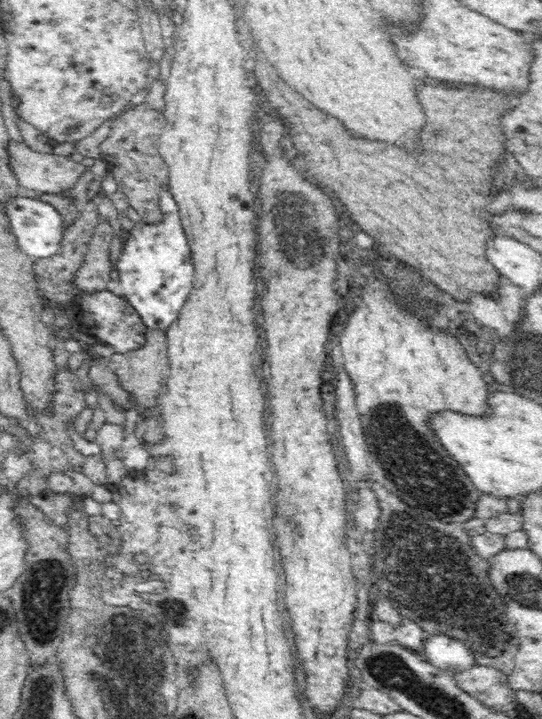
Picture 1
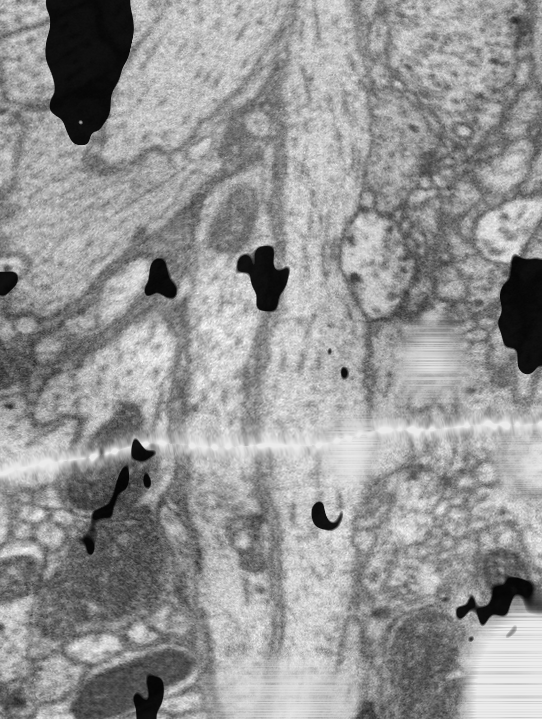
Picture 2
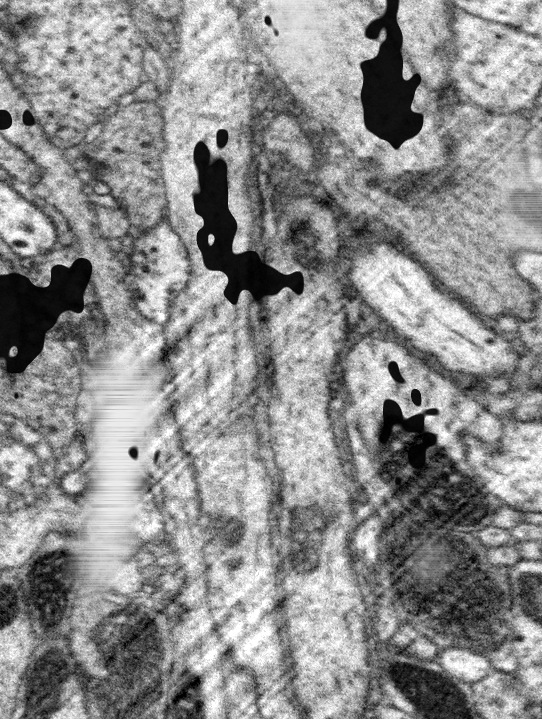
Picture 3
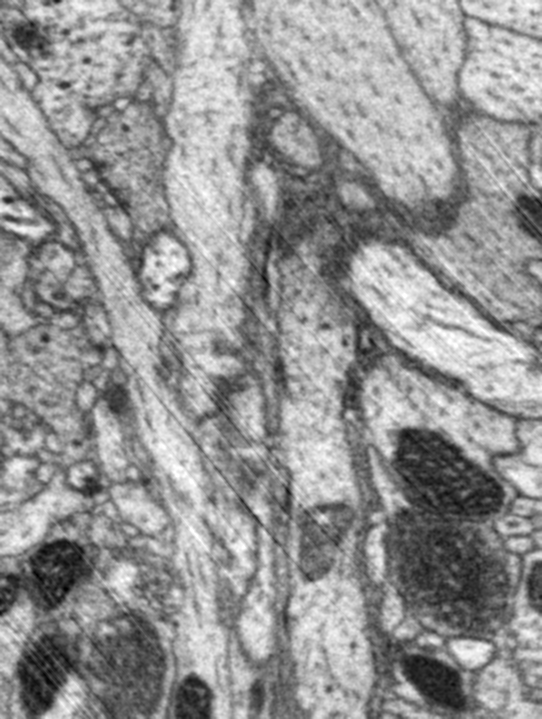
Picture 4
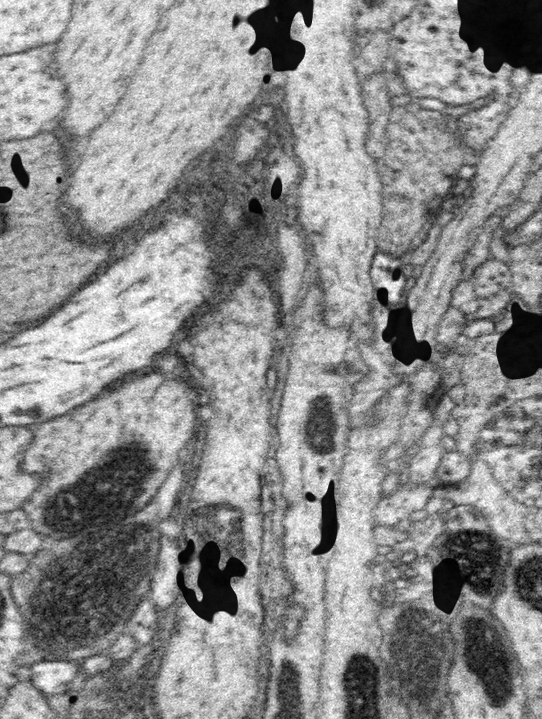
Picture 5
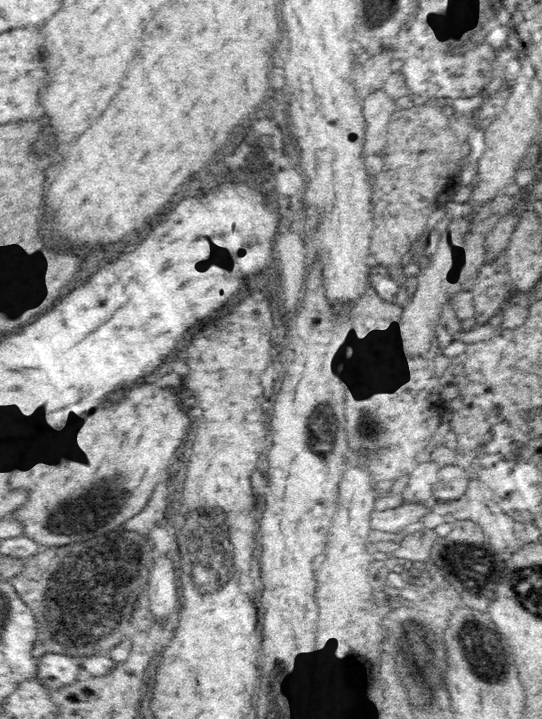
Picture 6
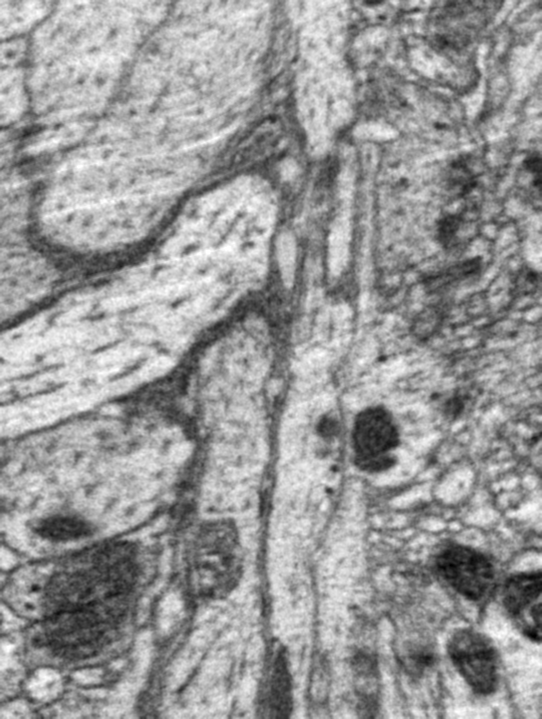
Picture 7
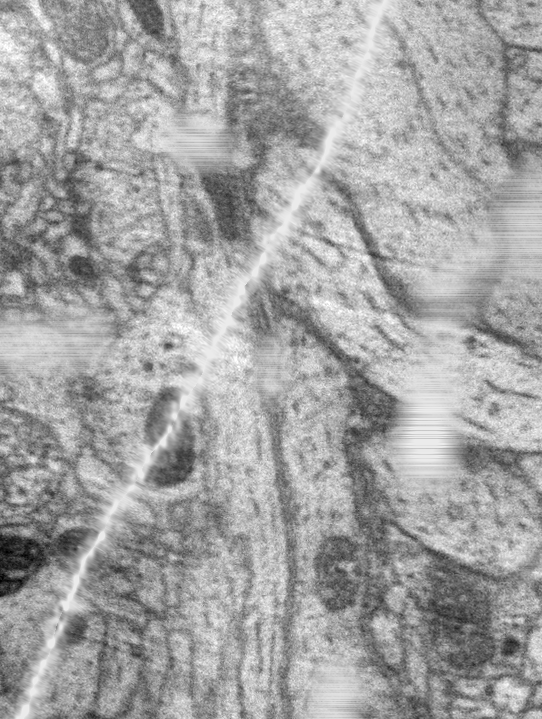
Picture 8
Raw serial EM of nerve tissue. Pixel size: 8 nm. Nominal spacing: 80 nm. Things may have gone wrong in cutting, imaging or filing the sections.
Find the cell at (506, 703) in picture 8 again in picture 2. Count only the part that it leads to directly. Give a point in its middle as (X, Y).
(98, 647)

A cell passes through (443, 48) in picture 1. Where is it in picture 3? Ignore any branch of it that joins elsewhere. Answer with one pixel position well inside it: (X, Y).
(503, 70)

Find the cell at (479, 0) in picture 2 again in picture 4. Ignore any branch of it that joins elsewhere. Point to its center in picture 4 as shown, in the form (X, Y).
(89, 51)

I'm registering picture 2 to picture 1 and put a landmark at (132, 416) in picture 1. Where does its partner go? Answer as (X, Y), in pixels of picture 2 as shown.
(404, 412)

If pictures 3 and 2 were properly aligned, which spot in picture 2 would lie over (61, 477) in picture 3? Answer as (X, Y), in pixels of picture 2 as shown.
(492, 467)

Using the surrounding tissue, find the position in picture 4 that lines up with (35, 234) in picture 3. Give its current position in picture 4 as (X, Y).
(41, 226)

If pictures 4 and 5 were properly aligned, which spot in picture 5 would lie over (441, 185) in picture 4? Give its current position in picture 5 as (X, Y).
(95, 188)

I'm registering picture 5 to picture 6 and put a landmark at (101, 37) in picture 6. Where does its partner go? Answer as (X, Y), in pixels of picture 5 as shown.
(100, 56)

